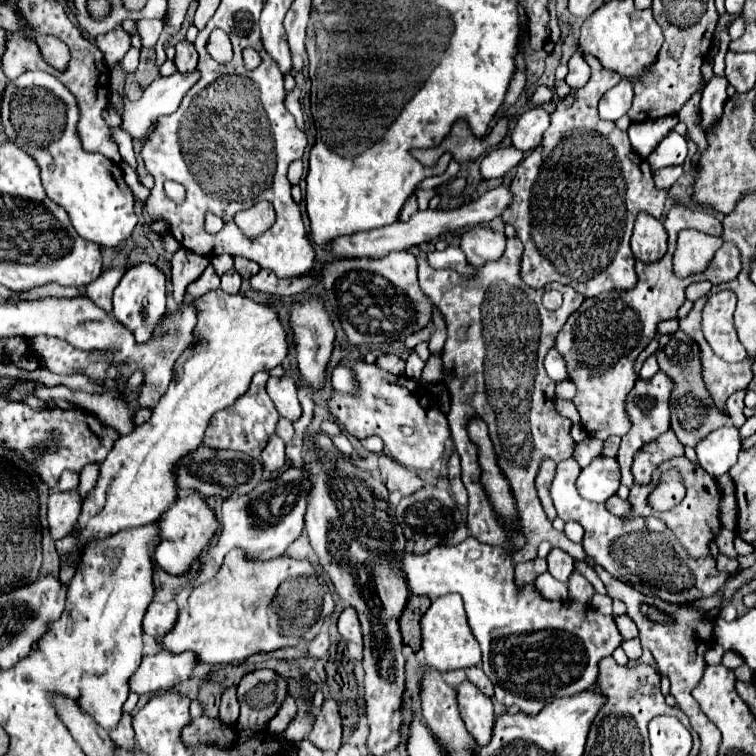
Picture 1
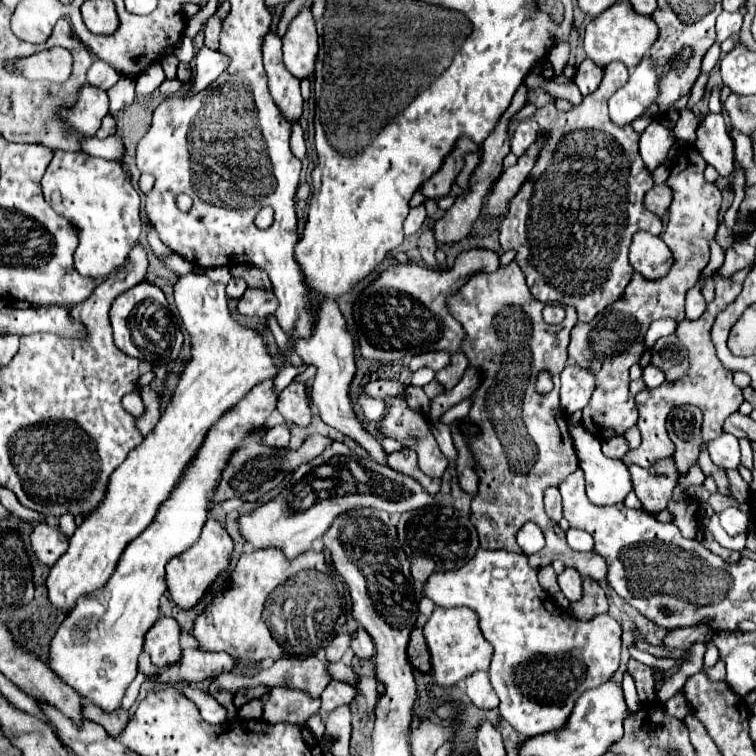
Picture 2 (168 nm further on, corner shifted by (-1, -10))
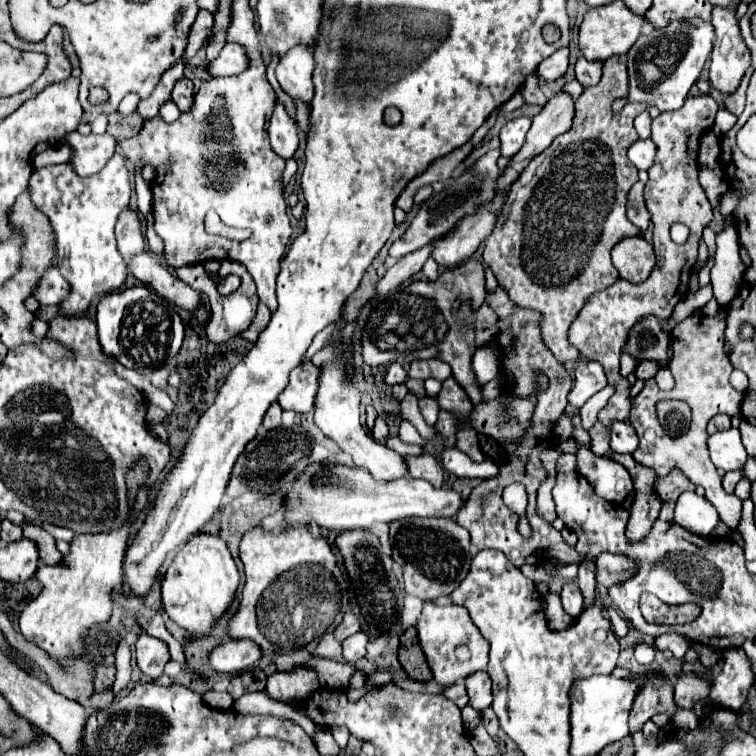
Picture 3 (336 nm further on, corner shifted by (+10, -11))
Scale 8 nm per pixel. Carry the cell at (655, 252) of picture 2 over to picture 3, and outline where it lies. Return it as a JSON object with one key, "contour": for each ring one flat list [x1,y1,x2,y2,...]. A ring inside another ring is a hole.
{"contour":[[643,237,621,239,613,247,611,257,615,269,619,271,619,277,631,283,643,283,657,263,653,245,647,243]]}

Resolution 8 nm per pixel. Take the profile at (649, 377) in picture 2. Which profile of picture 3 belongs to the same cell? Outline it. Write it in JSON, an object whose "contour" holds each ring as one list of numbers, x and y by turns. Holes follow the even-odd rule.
{"contour":[[661,367,657,373,655,373,655,383,659,385,661,391,669,391,673,387,673,377,671,377,671,371,667,367]]}

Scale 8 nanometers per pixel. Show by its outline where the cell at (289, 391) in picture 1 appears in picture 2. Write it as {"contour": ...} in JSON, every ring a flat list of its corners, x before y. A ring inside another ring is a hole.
{"contour":[[292,382,288,388,280,392,280,402,278,402,278,412,288,420,294,422,296,426,306,428,312,420,312,410,306,394,304,382]]}

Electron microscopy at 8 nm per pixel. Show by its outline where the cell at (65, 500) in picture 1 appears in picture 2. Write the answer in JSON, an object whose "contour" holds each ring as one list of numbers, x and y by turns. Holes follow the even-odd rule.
{"contour":[[46,522,34,526,30,534,30,552,38,562,52,566,66,552,66,548,68,548,68,540,58,528]]}

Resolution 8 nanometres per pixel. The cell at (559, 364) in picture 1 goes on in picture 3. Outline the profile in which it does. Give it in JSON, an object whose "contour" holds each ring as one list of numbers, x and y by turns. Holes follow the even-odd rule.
{"contour":[[583,361,581,367,575,369,575,385,567,395,567,403,573,407,583,407,583,403,601,391,607,385,603,367,595,361]]}

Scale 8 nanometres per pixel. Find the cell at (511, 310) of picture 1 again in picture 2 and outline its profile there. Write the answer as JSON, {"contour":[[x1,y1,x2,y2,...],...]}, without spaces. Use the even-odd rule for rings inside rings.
{"contour":[[510,262,506,268,498,268,494,274,480,272,472,276,470,282,462,286,462,290,450,296,448,308,466,330,466,340,462,342,462,350,470,366,480,368,484,374,484,382,474,392,474,406,468,414,468,418,476,422,480,428,480,434,470,438,472,450,476,450,476,462,480,466,480,486,478,486,478,494,472,498,470,520,478,530,480,546,488,548,488,542,496,542,494,546,498,548,520,552,520,546,516,544,516,532,528,520,532,520,544,530,544,536,546,536,546,546,540,552,528,556,528,562,536,570,550,566,554,560,562,560,564,564,576,568,580,576,590,576,602,582,608,574,606,560,594,554,592,550,586,554,574,552,566,544,566,532,546,516,544,504,542,504,544,490,548,486,560,486,560,482,578,468,578,456,576,456,572,436,568,430,568,420,566,416,562,416,562,408,560,408,560,372,568,364,568,342,570,342,570,330,576,324,576,312,570,306,566,306,564,322,556,326,546,324,542,320,544,304,530,294,526,286,526,278,516,262],[544,368,552,372,554,390,542,396,536,392,536,376],[488,494,496,494,496,502,492,504,486,502]]}

